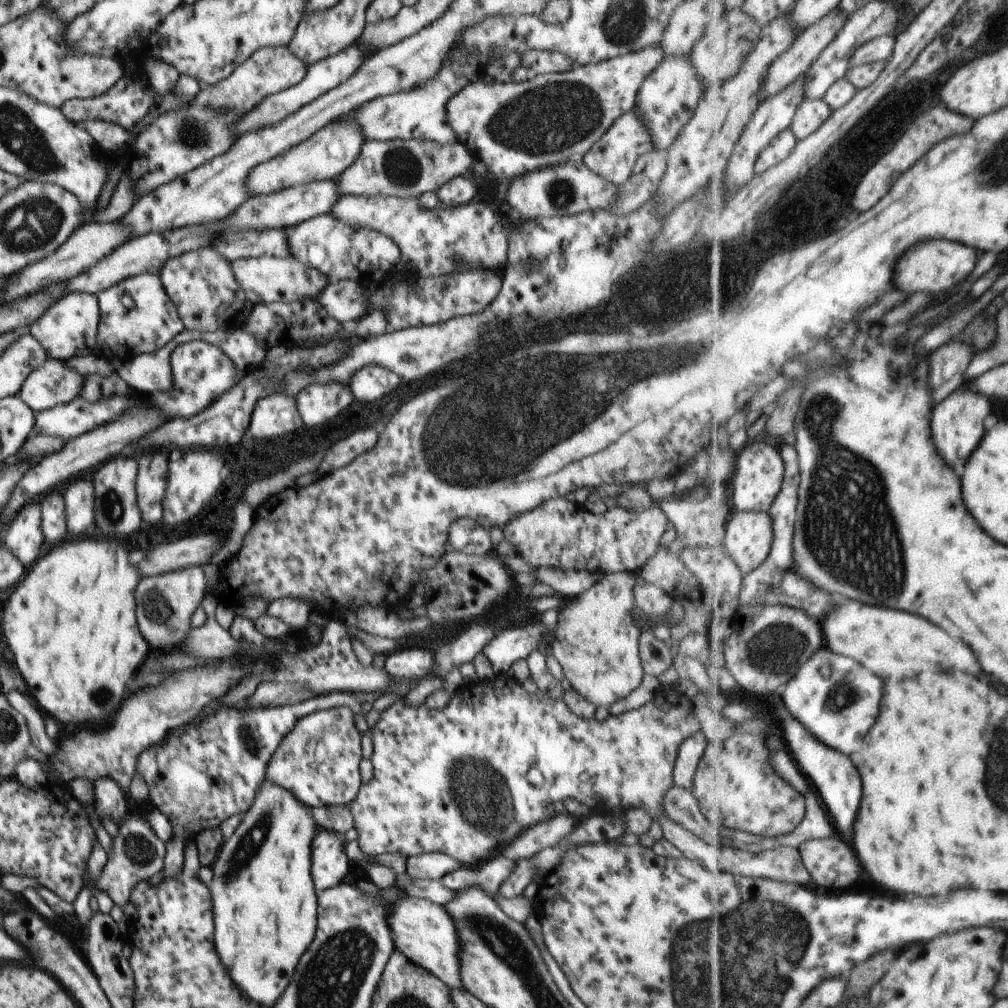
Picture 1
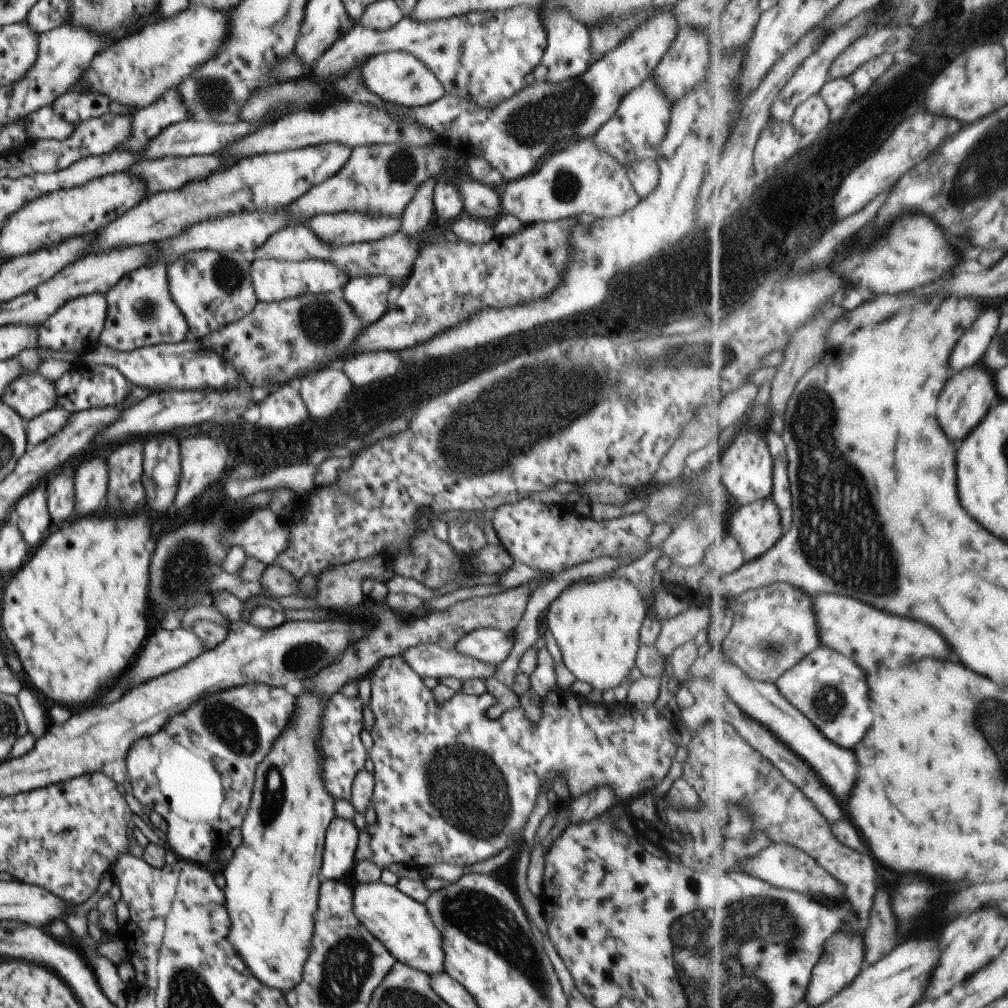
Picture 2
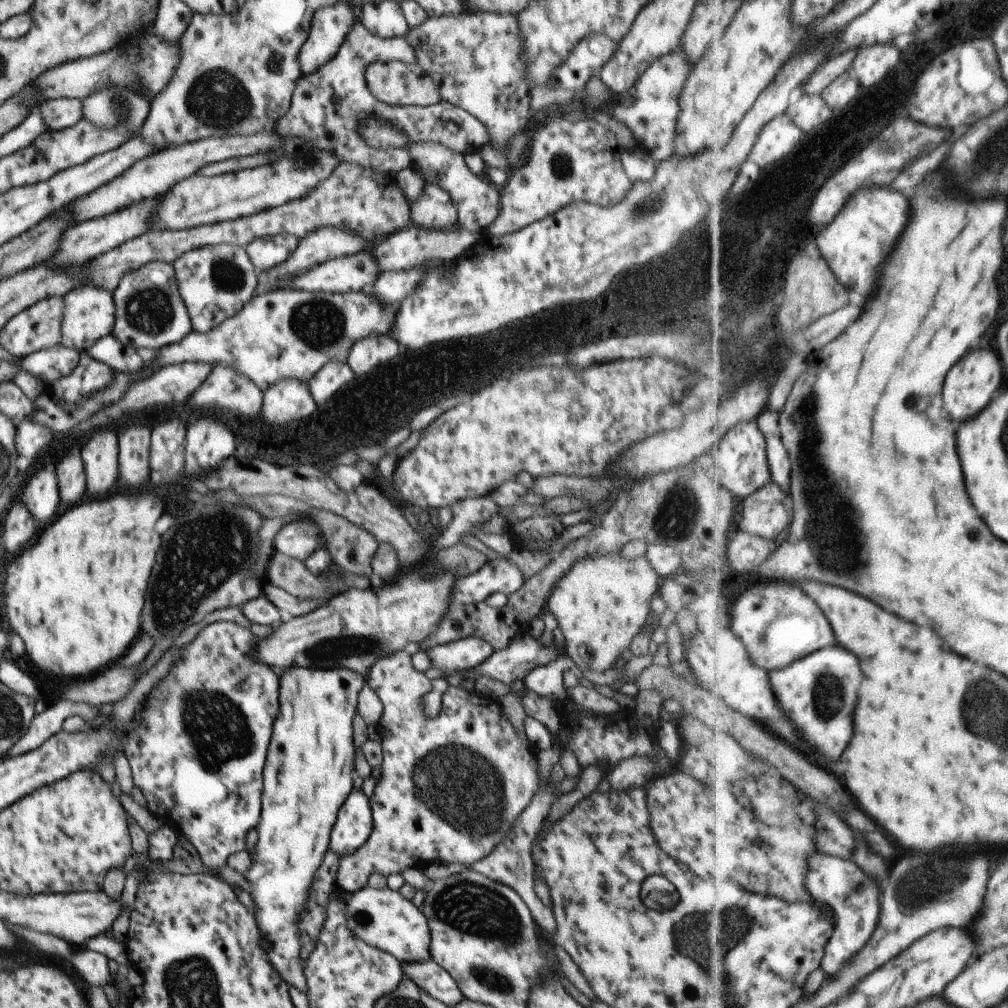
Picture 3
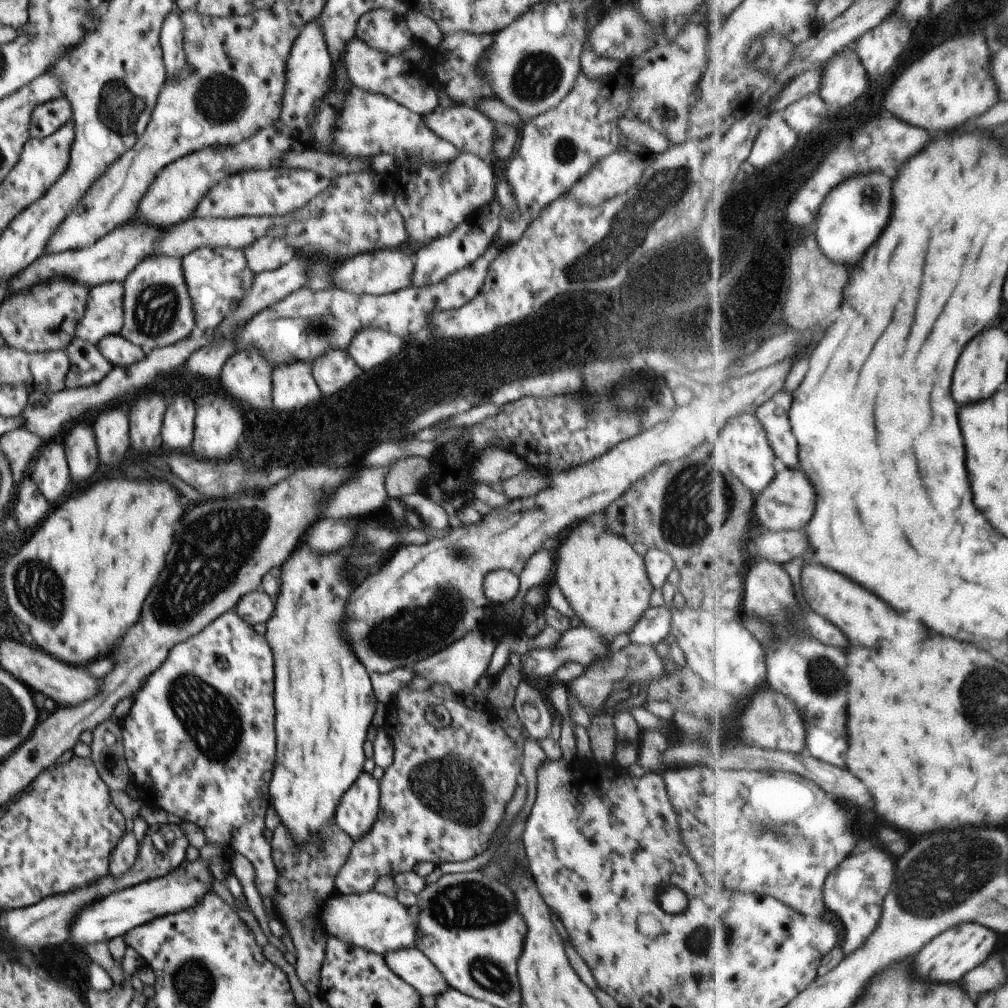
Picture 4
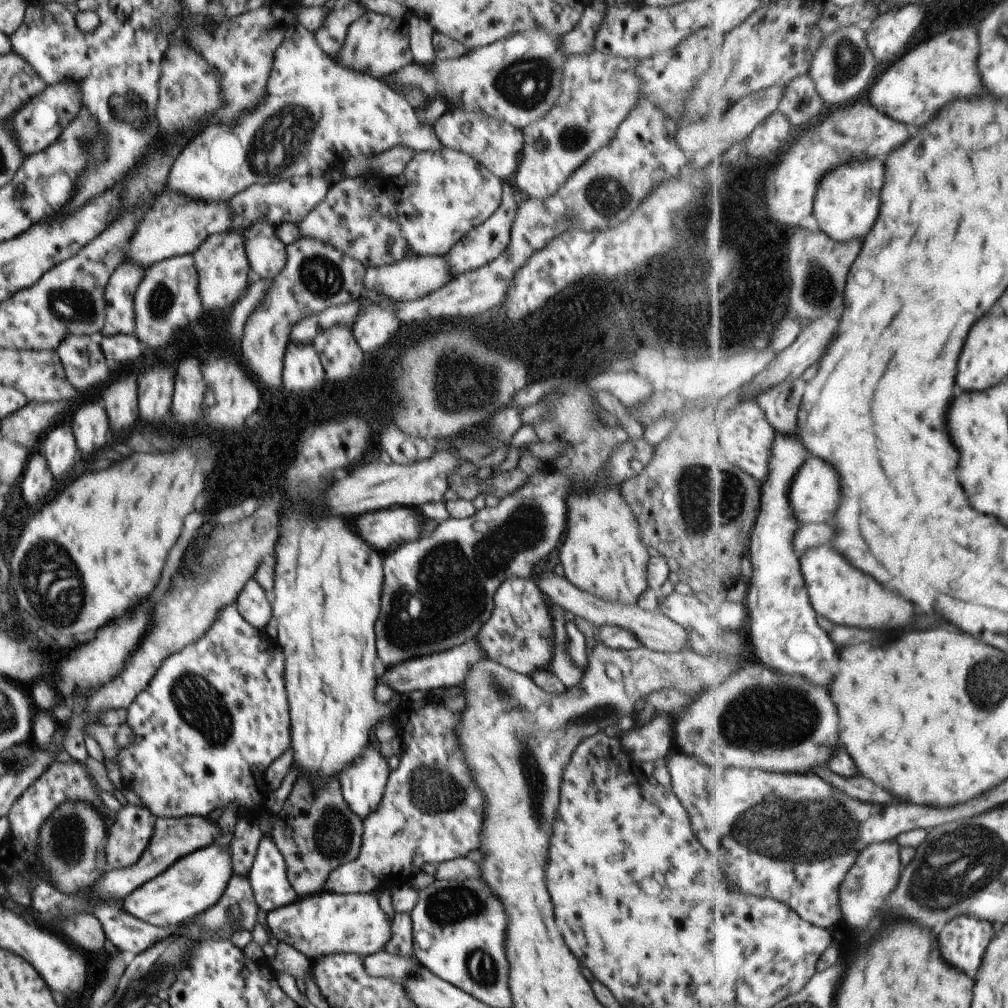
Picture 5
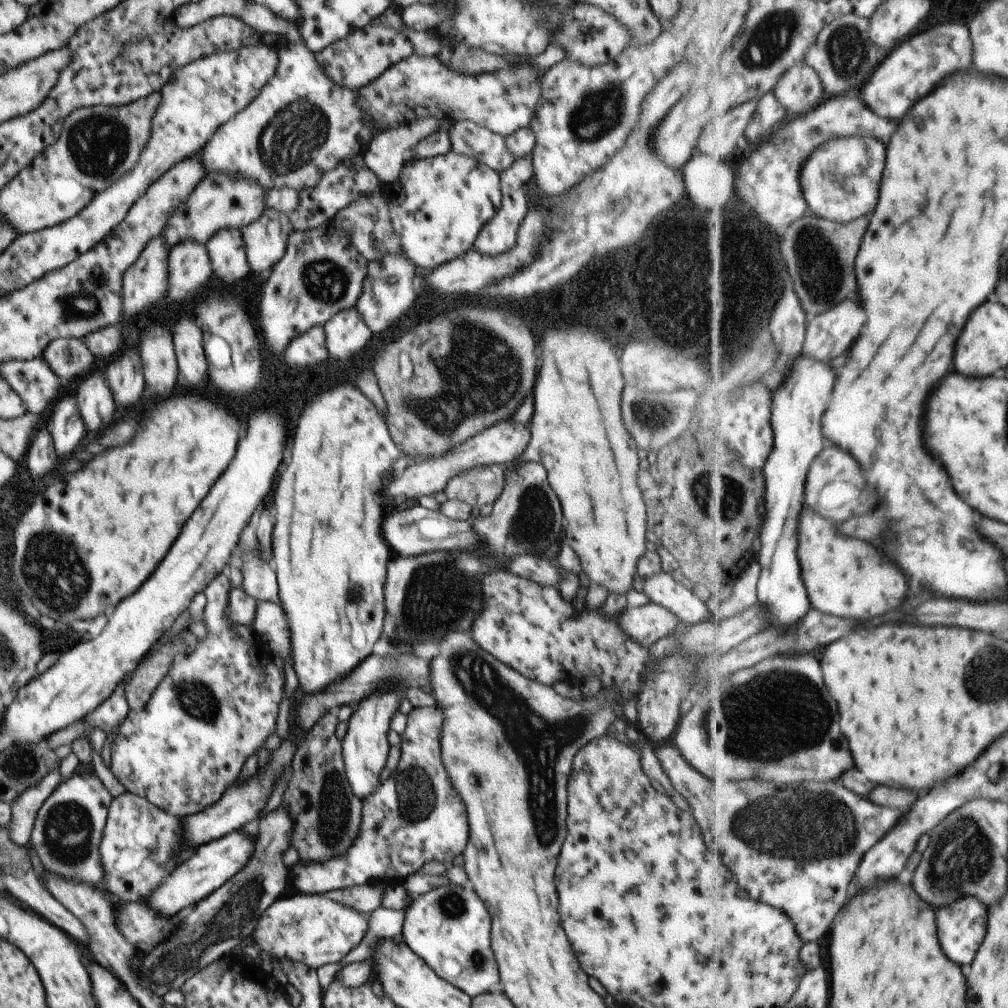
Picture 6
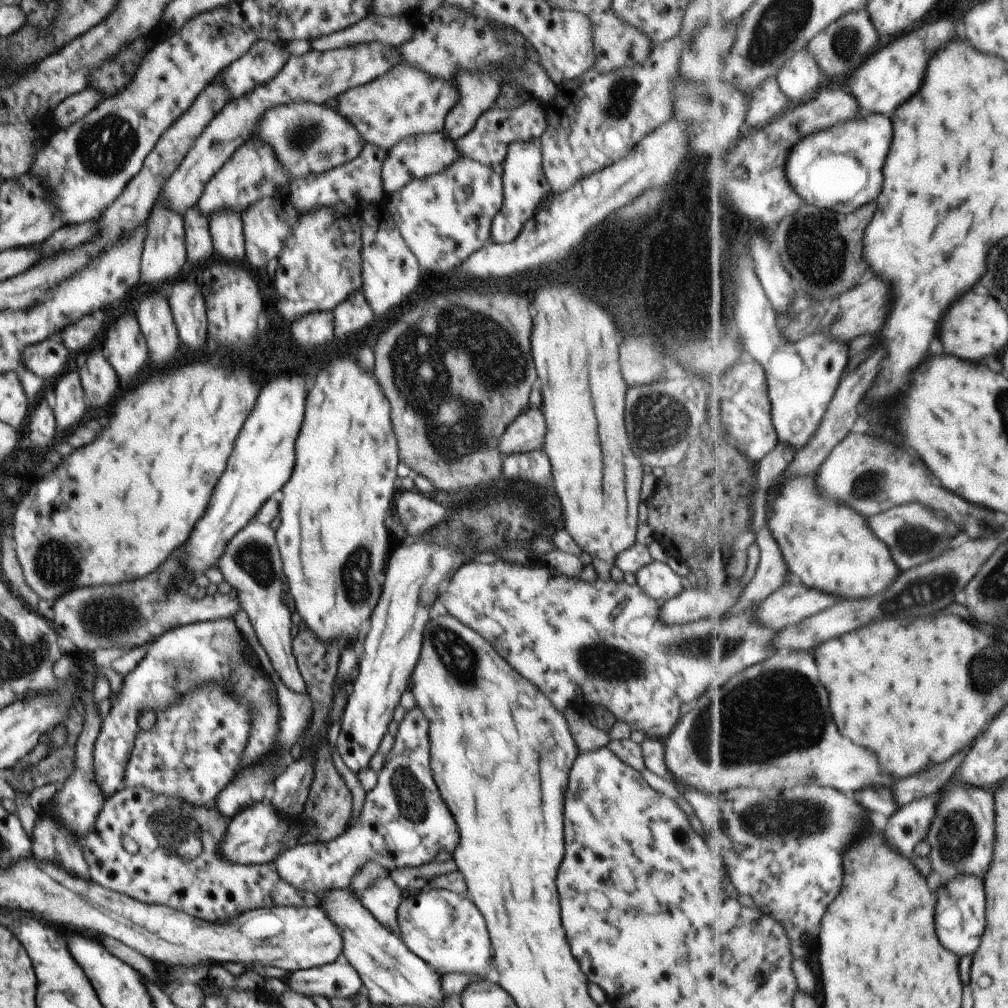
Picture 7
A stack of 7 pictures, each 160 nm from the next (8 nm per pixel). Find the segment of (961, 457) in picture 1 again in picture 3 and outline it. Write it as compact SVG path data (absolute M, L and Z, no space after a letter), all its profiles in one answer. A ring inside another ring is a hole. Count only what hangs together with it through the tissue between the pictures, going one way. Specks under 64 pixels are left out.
M979 348L969 352L955 368L951 368L951 376L947 376L945 388L945 408L951 412L953 420L969 420L985 411L997 397L997 392L1004 386L1003 361L993 348Z

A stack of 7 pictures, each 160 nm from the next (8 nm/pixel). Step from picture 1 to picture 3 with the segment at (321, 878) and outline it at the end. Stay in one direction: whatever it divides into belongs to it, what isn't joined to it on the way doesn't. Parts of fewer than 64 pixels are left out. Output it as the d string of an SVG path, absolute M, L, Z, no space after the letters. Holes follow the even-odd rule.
M361 789L351 790L341 804L330 832L328 849L339 858L357 851L372 830L372 812L369 800Z

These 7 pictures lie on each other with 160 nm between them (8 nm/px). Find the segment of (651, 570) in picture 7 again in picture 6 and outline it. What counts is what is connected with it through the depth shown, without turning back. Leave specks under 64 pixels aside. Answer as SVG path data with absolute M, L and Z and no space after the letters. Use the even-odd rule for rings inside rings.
M666 571L656 572L654 577L643 580L638 588L649 601L673 613L680 620L680 626L693 625L711 617L707 609L709 599L700 592L693 592L684 581L670 578Z

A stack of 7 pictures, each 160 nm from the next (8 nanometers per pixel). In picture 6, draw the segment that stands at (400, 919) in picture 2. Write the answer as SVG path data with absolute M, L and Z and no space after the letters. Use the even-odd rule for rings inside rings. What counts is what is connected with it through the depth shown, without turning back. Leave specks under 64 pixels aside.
M297 894L277 897L256 920L250 936L251 944L270 958L283 958L317 970L324 964L338 963L367 930L367 916L329 900L323 895Z

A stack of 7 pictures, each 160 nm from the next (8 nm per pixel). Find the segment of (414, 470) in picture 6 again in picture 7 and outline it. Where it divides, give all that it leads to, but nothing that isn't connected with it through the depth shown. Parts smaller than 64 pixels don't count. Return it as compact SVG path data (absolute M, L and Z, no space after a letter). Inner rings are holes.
M529 408L521 412L498 438L497 448L501 458L511 453L539 449L543 434L545 422L539 408Z

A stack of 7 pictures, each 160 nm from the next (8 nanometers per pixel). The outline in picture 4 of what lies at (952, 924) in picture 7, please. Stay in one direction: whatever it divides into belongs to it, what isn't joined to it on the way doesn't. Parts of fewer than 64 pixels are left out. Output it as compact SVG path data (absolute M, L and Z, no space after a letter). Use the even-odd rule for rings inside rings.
M963 924L959 928L951 928L937 936L931 944L927 944L923 952L919 952L919 956L915 958L915 968L919 968L917 976L933 982L959 982L965 974L981 966L995 952L997 940L997 934L989 928L983 928L981 924Z

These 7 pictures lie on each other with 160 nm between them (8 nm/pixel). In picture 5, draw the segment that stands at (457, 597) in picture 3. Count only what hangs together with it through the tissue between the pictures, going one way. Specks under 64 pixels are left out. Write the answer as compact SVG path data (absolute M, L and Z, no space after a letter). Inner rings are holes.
M509 576L505 578L492 597L493 610L483 630L476 635L479 646L483 648L486 657L513 672L529 676L536 669L544 669L550 665L554 653L554 630L541 592L535 586L531 577L519 578Z

